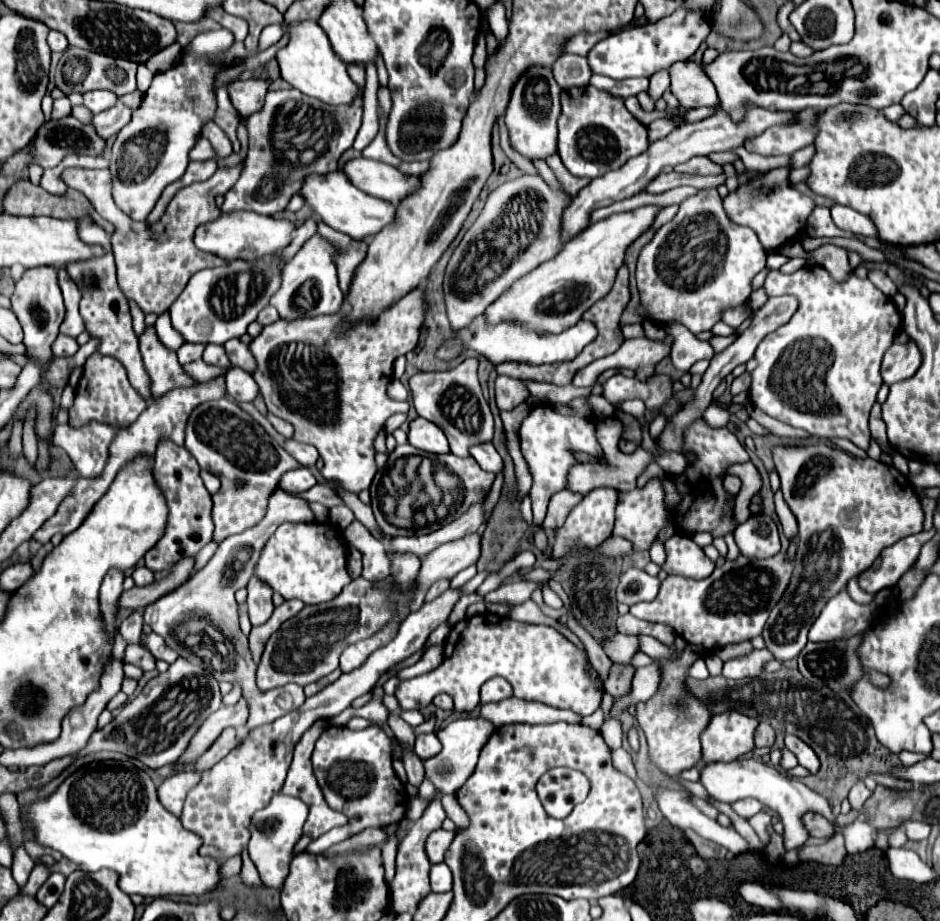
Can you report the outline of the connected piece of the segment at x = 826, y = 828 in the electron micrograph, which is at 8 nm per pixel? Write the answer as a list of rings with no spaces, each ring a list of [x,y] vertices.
[[[806,812],[802,816],[802,824],[814,838],[830,838],[834,834],[834,828],[830,826],[830,822],[816,812]]]

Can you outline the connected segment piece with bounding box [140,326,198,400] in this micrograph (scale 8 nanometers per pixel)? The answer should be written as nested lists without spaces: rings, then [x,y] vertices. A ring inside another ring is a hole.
[[[146,328],[140,336],[140,354],[144,368],[150,376],[150,394],[154,400],[162,398],[174,388],[190,388],[198,382],[182,368],[176,358],[176,352],[168,350],[156,336],[154,328]]]

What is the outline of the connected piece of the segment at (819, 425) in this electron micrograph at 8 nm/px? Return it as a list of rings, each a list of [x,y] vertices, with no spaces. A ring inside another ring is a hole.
[[[808,264],[794,274],[770,270],[762,288],[768,296],[792,294],[800,300],[800,306],[787,324],[770,332],[756,348],[754,358],[758,366],[750,372],[752,384],[748,390],[752,404],[776,420],[782,420],[794,428],[808,430],[816,438],[848,438],[858,448],[868,450],[868,418],[876,402],[876,394],[882,386],[882,356],[894,344],[896,332],[902,328],[902,316],[896,310],[894,302],[882,294],[868,278],[862,280],[856,274],[850,274],[848,280],[836,282],[826,268],[816,264]]]

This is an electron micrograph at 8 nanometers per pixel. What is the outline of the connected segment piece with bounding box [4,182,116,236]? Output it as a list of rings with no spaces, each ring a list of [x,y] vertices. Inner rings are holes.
[[[18,182],[6,194],[4,208],[14,216],[52,216],[52,218],[74,218],[74,220],[88,216],[98,226],[102,226],[102,230],[108,232],[110,236],[116,230],[94,210],[94,206],[82,192],[72,188],[64,196],[54,196],[44,188],[36,188],[30,182]]]

